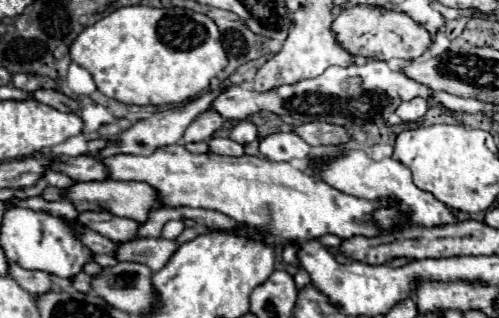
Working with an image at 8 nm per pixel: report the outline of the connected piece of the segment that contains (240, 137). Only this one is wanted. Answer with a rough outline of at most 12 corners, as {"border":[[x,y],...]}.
{"border":[[242,120],[232,128],[230,140],[246,146],[258,140],[258,128]]}

